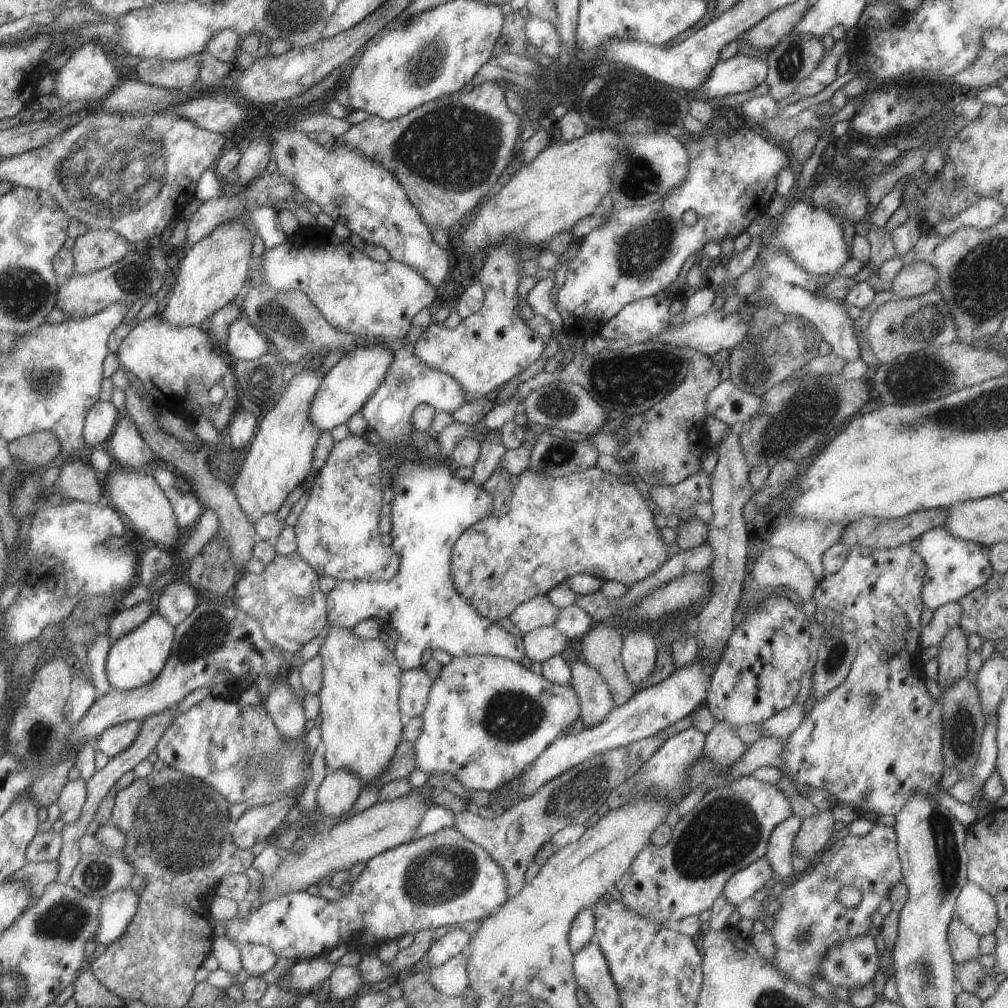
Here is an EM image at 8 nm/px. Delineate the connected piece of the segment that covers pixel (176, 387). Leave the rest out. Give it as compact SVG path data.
M156 314L133 325L116 351L118 364L127 368L140 380L147 398L160 409L172 414L187 417L183 408L187 386L193 382L201 384L219 384L224 388L224 397L212 407L211 426L224 434L227 424L238 409L236 380L232 371L232 362L224 351L216 349L209 334L196 326L169 326Z

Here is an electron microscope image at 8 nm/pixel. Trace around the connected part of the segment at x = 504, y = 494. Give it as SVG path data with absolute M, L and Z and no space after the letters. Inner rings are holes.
M498 465L494 468L491 476L483 482L482 487L493 498L491 511L494 517L503 516L509 510L509 501L511 500L511 490L513 490L514 481L515 478Z

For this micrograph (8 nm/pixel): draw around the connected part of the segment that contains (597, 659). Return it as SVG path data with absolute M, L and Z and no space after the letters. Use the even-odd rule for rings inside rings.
M598 624L580 639L584 660L603 677L614 706L621 706L635 694L621 664L622 633L619 627Z

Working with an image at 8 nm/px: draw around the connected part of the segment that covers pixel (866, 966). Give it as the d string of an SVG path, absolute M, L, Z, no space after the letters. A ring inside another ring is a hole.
M860 935L829 946L819 964L819 976L832 987L859 988L873 980L879 965L874 938Z

